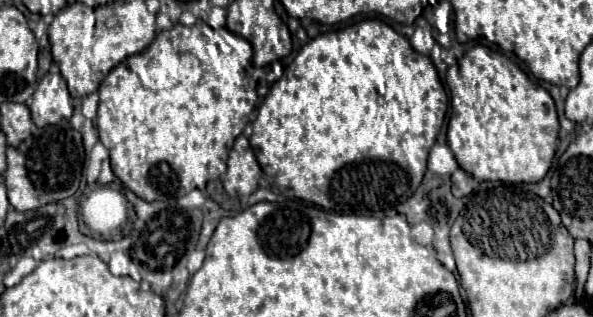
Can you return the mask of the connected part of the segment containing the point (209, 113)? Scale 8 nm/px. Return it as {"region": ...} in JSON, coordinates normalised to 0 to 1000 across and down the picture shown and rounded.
{"region":[[[332,69],[325,82],[309,82],[309,76],[295,76],[288,95],[272,95],[261,126],[251,139],[251,151],[245,151],[234,170],[224,170],[218,183],[211,183],[204,202],[197,202],[170,259],[167,271],[167,353],[164,353],[164,410],[167,410],[167,442],[174,448],[177,467],[184,467],[187,479],[187,530],[194,543],[194,555],[228,612],[234,612],[241,631],[288,631],[288,625],[305,625],[315,606],[322,606],[325,593],[332,593],[332,580],[339,574],[352,574],[369,562],[373,549],[379,549],[383,530],[383,492],[386,473],[396,448],[396,435],[410,416],[413,391],[420,385],[430,328],[433,328],[433,259],[427,252],[427,151],[423,139],[386,98],[381,85],[369,95],[359,95],[352,76],[346,69]]]}

